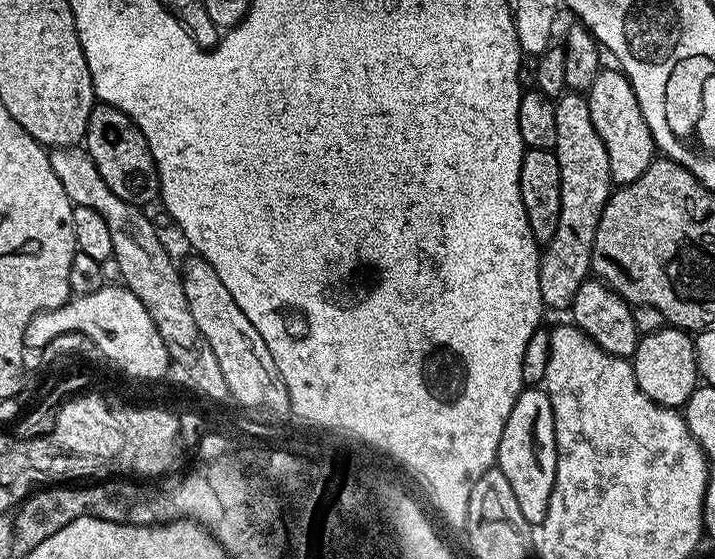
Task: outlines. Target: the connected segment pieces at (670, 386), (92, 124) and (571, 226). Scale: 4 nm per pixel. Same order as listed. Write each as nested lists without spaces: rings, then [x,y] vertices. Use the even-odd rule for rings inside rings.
[[[665,326],[649,336],[641,336],[635,354],[630,358],[638,386],[656,404],[664,408],[683,409],[690,394],[698,387],[696,346],[687,331]]]
[[[97,103],[89,116],[86,147],[90,158],[94,158],[94,166],[98,166],[98,174],[102,174],[102,182],[110,186],[118,198],[128,204],[148,206],[160,194],[160,175],[156,169],[154,158],[150,154],[150,146],[138,130],[138,126],[122,110],[109,104]]]
[[[568,90],[555,101],[555,106],[554,151],[562,178],[562,210],[558,214],[558,230],[554,230],[554,238],[543,245],[540,254],[540,289],[549,309],[568,310],[574,302],[574,294],[578,294],[578,286],[582,286],[592,272],[592,247],[598,218],[602,218],[602,210],[614,191],[614,185],[610,158],[606,158],[606,146],[602,146],[598,130],[594,130],[587,99],[575,90]]]

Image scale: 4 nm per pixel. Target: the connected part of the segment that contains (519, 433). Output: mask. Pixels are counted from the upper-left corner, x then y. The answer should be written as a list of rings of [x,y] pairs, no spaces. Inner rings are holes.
[[[528,386],[518,394],[514,410],[510,410],[510,418],[506,418],[506,426],[498,442],[495,467],[506,474],[506,482],[510,482],[510,490],[514,490],[514,499],[518,501],[518,510],[522,510],[522,518],[526,518],[530,525],[539,526],[546,518],[556,477],[554,410],[543,387]]]

